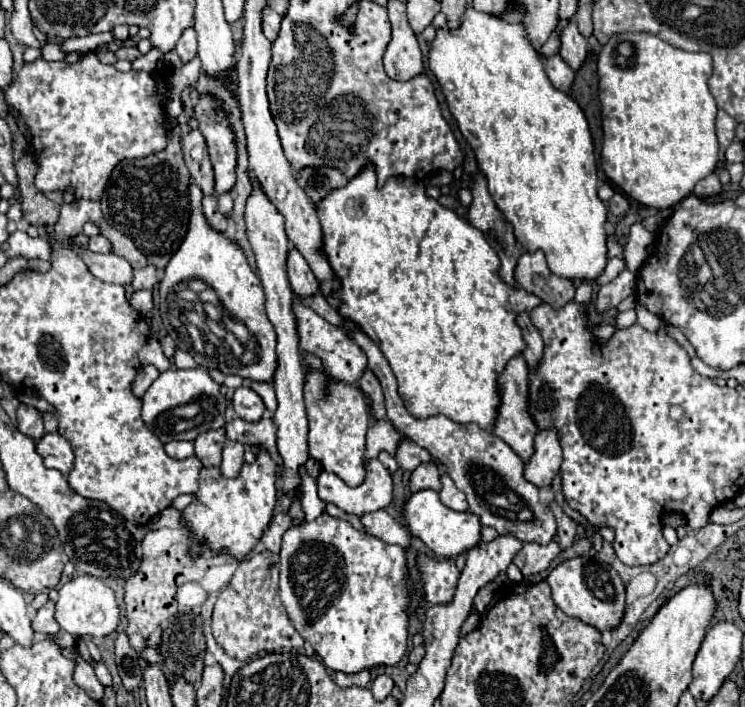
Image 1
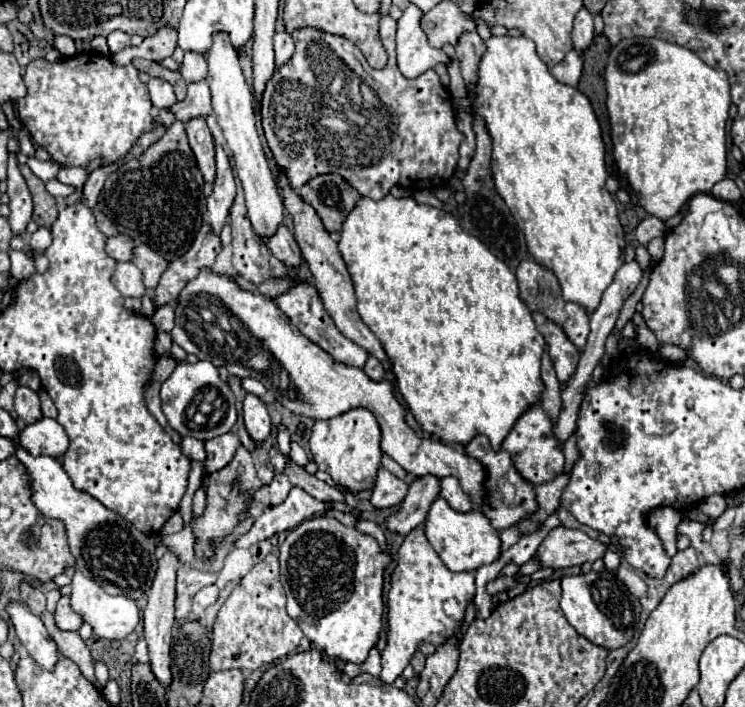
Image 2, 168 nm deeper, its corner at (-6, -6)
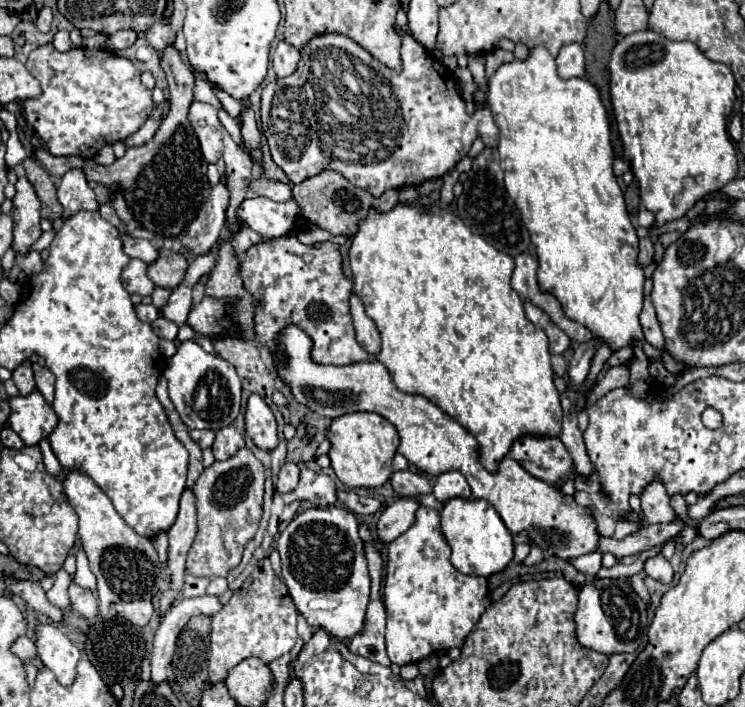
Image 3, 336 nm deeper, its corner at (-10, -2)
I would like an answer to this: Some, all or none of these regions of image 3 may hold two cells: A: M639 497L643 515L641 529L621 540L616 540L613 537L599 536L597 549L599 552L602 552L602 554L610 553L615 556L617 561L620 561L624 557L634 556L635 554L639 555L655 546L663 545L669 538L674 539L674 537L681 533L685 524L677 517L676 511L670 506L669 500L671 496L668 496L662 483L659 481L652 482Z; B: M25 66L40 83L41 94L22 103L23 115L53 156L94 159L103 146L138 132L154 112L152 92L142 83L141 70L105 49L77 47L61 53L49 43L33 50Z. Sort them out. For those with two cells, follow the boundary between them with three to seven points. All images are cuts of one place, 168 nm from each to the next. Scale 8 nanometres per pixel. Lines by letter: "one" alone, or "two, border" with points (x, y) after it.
A: two, border (679, 519), (660, 523), (642, 526)
B: one

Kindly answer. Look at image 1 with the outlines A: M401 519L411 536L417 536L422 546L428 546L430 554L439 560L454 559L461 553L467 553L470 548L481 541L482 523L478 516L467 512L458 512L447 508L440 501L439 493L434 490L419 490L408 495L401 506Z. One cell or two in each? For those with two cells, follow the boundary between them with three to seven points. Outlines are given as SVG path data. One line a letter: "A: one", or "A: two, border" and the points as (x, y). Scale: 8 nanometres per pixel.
A: one

